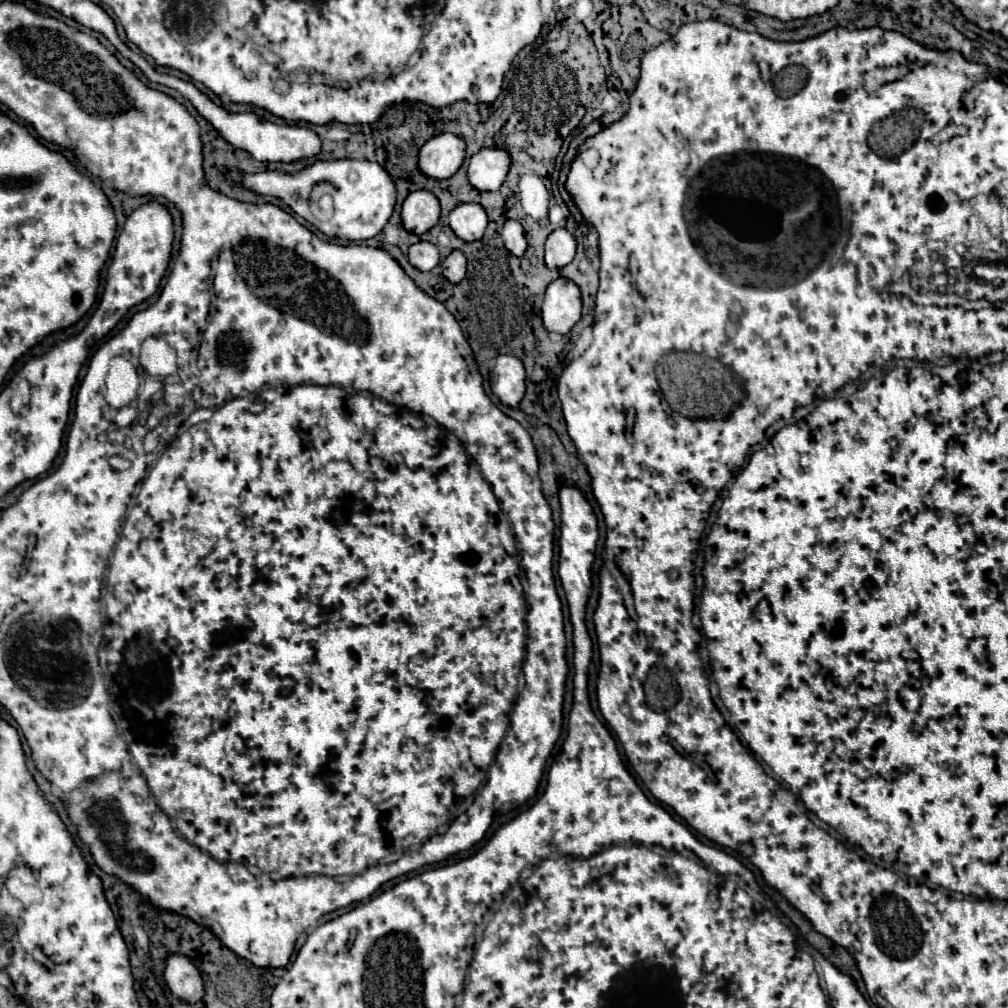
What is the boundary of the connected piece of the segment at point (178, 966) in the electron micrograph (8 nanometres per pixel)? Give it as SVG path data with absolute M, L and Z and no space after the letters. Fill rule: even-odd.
M170 956L164 970L164 980L170 988L170 992L184 1000L184 1002L196 1002L202 998L202 978L198 976L198 970L186 956Z

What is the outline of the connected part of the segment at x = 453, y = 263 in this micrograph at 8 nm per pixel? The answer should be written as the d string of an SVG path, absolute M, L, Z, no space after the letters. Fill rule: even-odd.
M460 250L450 252L450 256L442 262L442 272L452 284L458 284L458 280L466 276L466 256Z

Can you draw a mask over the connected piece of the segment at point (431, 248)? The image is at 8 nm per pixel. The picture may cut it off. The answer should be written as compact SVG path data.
M422 240L410 246L408 258L410 258L410 264L412 264L414 268L422 270L422 272L432 270L432 268L438 264L438 260L440 260L438 248L436 248L432 242L422 242Z

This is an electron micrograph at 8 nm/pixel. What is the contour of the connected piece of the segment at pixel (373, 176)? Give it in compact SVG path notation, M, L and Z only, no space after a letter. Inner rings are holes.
M316 160L314 164L302 168L296 174L286 172L260 172L258 176L250 176L246 180L250 188L258 194L268 194L284 200L298 216L306 218L326 236L338 236L346 240L368 240L380 234L390 220L396 206L396 186L390 174L378 164L370 160ZM328 194L332 198L330 212L320 208L322 196Z

